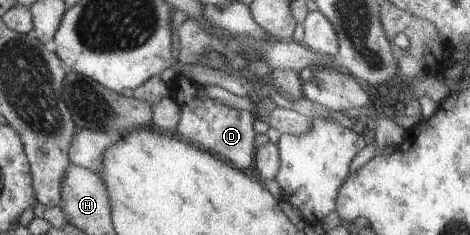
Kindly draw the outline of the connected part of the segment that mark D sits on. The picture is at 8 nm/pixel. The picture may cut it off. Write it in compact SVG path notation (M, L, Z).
M186 72L177 74L174 81L168 84L168 87L171 93L169 97L174 99L180 108L176 135L199 148L209 151L221 160L231 163L239 170L248 169L254 163L257 152L254 137L257 133L254 132L252 123L256 118L255 113L233 108L211 98L205 87Z

